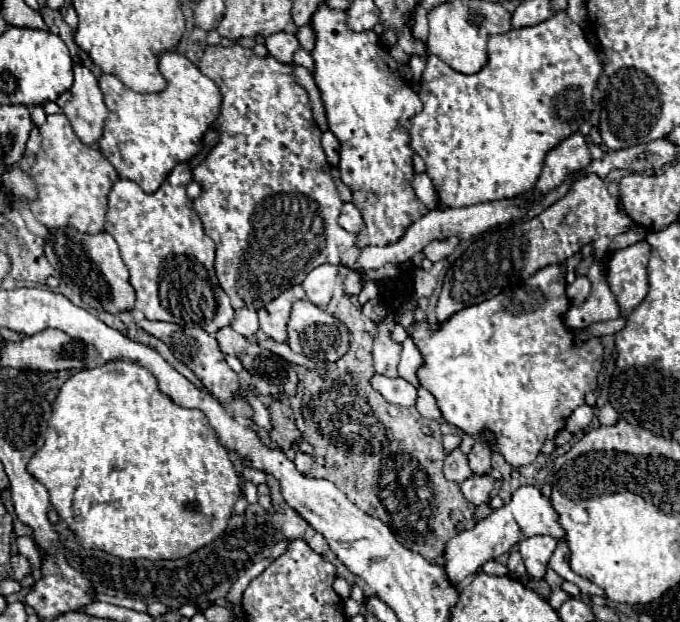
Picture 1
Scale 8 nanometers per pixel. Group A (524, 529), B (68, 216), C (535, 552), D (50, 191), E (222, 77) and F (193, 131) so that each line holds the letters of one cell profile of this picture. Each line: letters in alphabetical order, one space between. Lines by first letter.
A
B D
C
E
F

